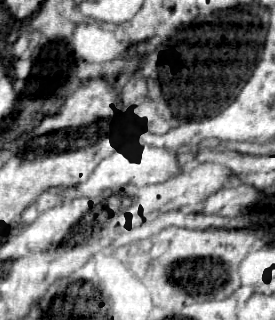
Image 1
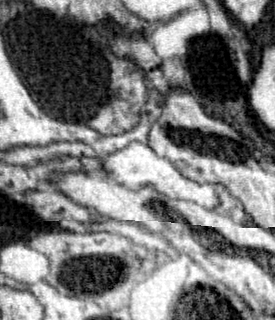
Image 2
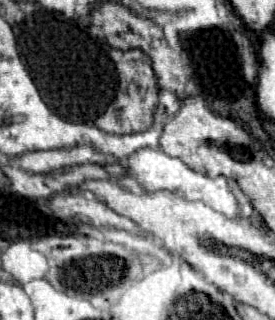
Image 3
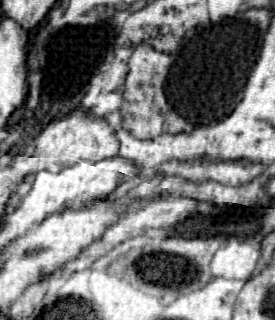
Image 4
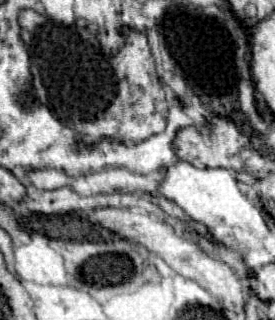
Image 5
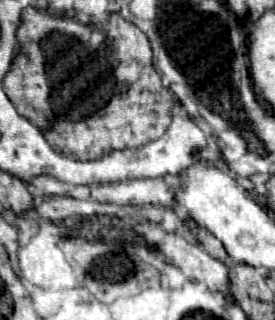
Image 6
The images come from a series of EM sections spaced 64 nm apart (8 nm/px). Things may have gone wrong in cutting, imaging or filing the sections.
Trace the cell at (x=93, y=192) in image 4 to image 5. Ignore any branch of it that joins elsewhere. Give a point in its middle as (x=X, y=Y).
(x=211, y=197)

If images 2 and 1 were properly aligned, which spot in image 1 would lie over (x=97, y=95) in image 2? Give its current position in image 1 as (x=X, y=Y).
(x=169, y=94)

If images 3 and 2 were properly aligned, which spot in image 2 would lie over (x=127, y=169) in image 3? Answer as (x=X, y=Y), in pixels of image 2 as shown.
(x=119, y=170)

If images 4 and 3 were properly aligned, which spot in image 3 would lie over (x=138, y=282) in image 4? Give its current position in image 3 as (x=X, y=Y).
(x=128, y=284)

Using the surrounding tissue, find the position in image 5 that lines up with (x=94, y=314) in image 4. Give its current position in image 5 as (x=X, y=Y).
(x=172, y=316)

